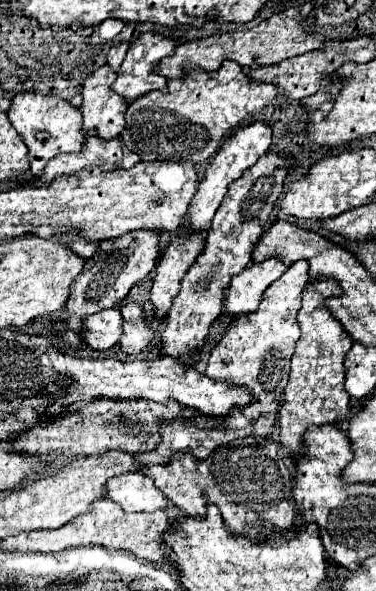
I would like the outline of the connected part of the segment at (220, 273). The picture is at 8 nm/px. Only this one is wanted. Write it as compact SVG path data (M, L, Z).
M267 151L225 195L221 207L213 217L213 225L205 239L205 249L185 273L181 281L181 291L173 299L173 307L167 315L167 327L161 333L163 355L173 359L181 359L189 365L195 357L193 355L207 339L209 327L221 315L221 295L223 289L229 285L231 277L245 269L251 261L251 253L255 243L263 233L263 225L269 219L269 213L283 191L283 181L287 175L287 161L277 157L273 151Z

